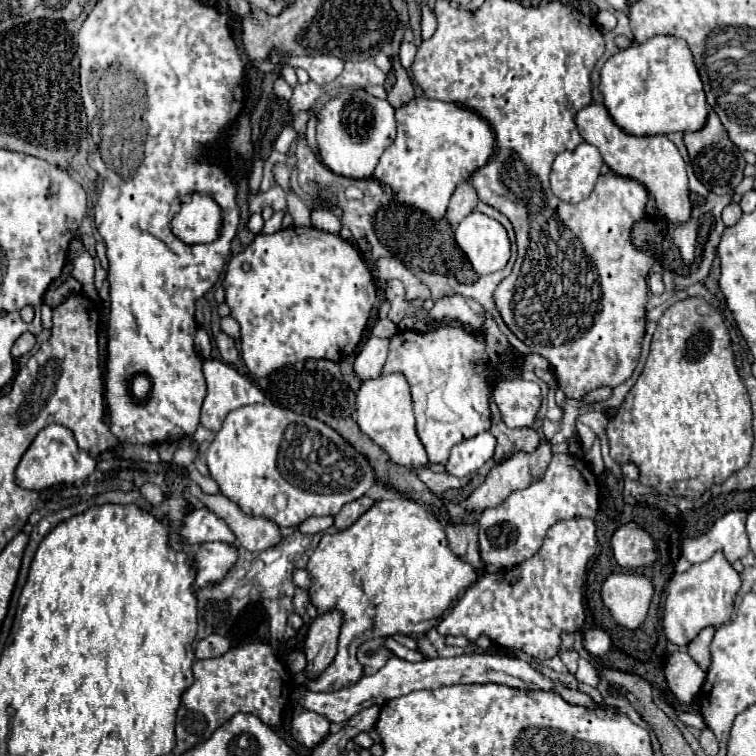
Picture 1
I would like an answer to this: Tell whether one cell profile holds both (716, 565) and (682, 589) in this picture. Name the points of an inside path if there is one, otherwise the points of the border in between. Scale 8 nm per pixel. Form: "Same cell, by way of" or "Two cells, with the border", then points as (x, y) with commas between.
Same cell, by way of (697, 579)

